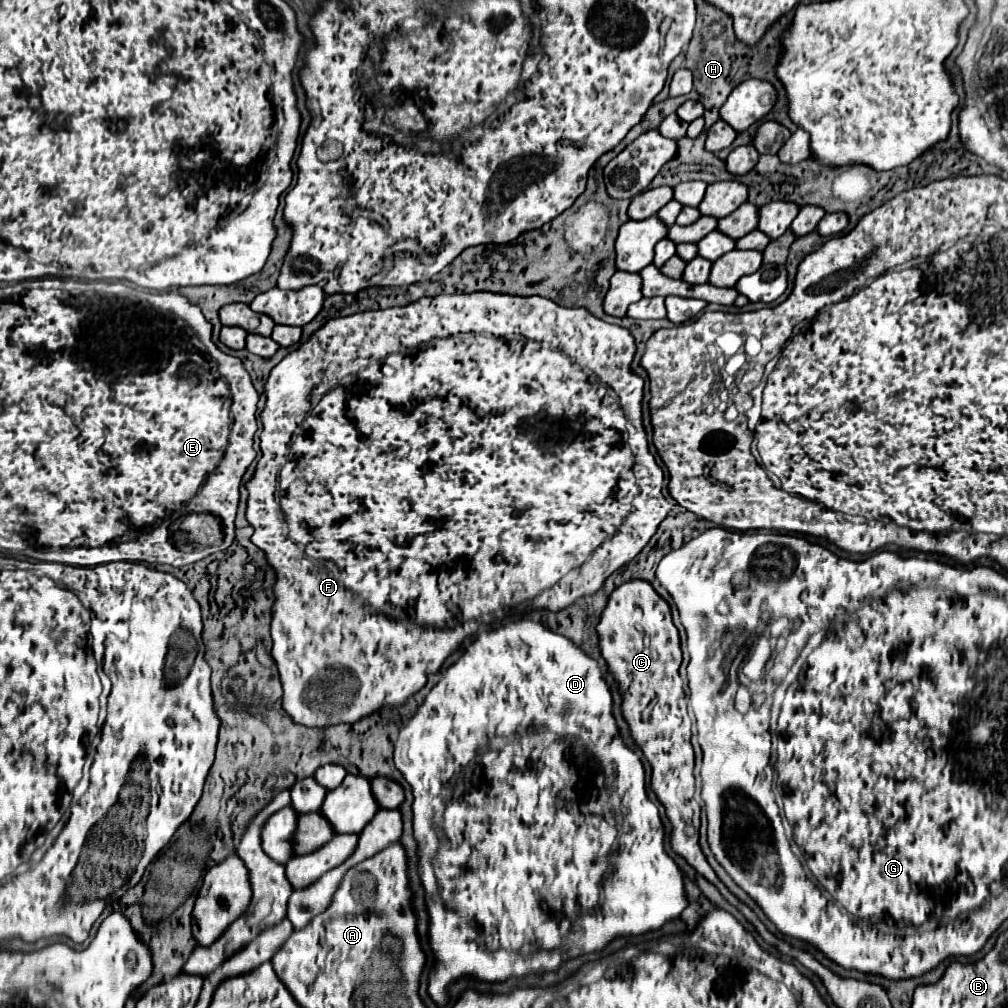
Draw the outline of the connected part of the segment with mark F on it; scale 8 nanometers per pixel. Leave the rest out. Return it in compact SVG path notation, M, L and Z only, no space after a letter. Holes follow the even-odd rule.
M459 293L423 297L405 307L331 319L315 331L307 343L275 365L265 385L267 403L261 413L263 457L257 463L253 479L247 483L247 521L255 527L251 541L265 551L267 561L277 573L271 655L277 663L285 691L283 709L293 723L305 727L355 723L383 705L403 705L427 683L427 675L437 673L443 661L471 633L469 625L483 615L483 609L541 607L561 611L577 597L593 595L613 571L629 563L649 543L659 523L671 511L671 503L663 495L663 471L647 451L647 439L641 425L643 379L629 369L633 355L635 341L627 329L605 323L589 315L585 309L559 307L545 297ZM427 601L441 601L435 603L435 613L429 609Z

